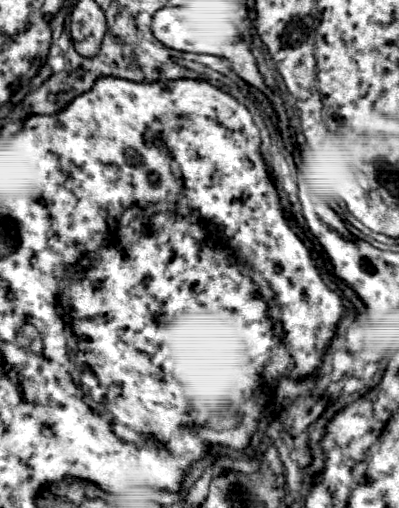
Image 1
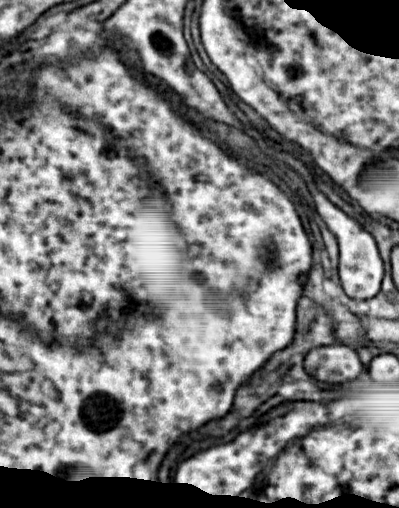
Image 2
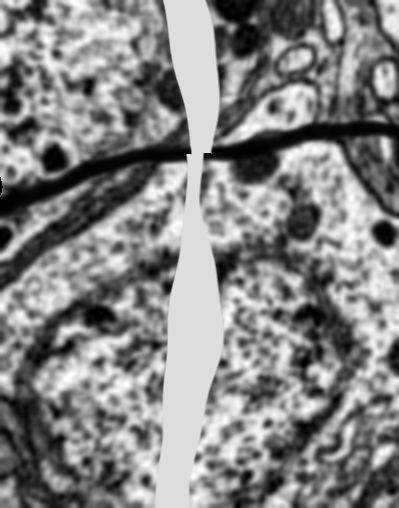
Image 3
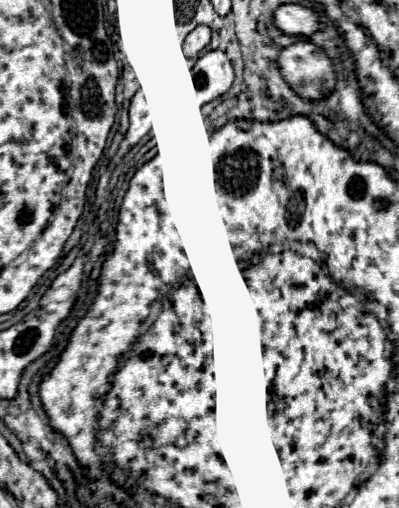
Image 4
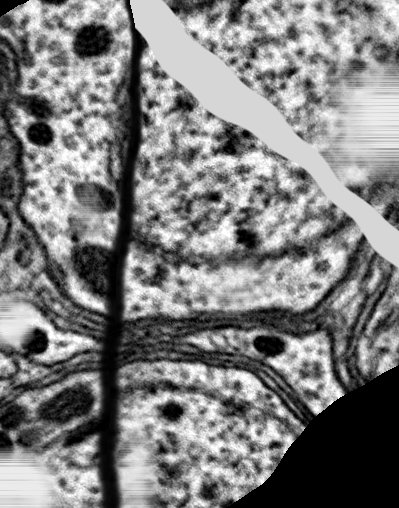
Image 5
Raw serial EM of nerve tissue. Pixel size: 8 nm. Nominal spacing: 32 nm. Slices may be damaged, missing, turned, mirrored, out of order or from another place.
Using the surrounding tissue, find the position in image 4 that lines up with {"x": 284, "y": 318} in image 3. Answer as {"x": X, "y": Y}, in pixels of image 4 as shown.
{"x": 303, "y": 311}

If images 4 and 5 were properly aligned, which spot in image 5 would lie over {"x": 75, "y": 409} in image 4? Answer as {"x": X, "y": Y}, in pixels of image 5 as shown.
{"x": 319, "y": 263}

